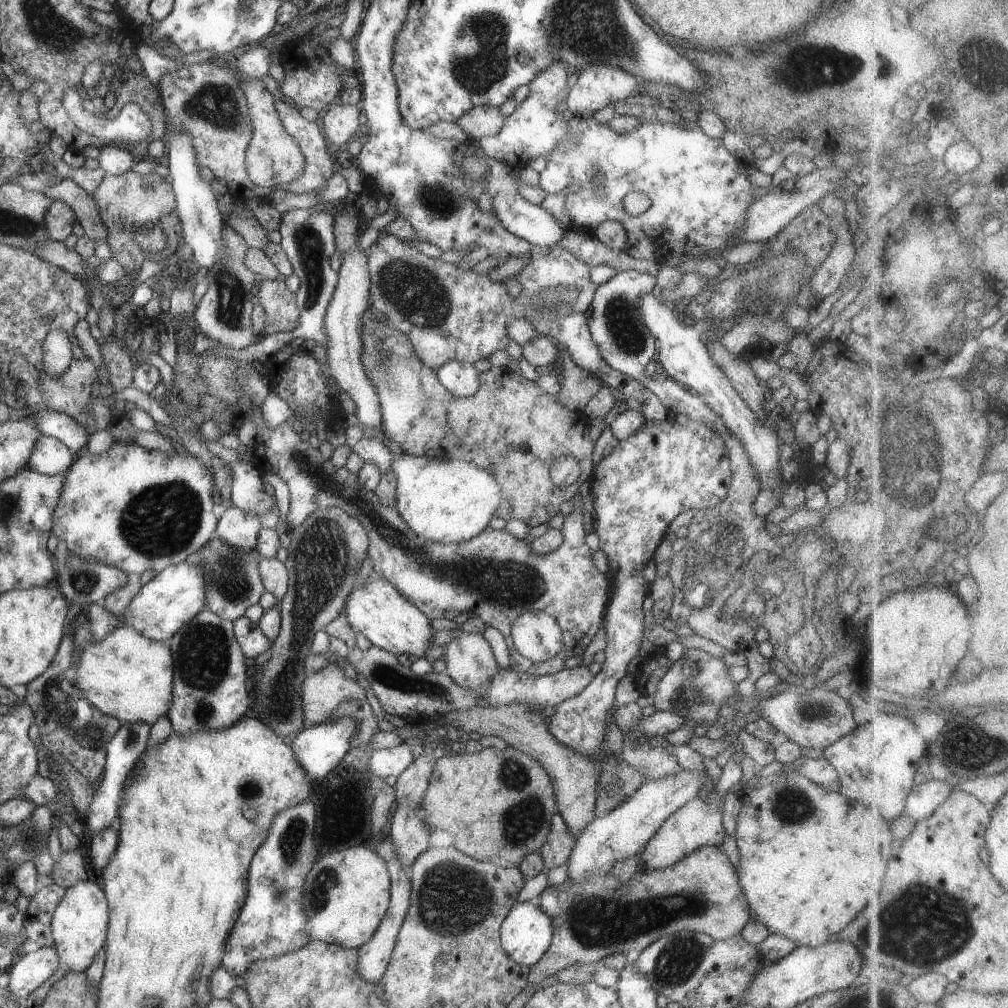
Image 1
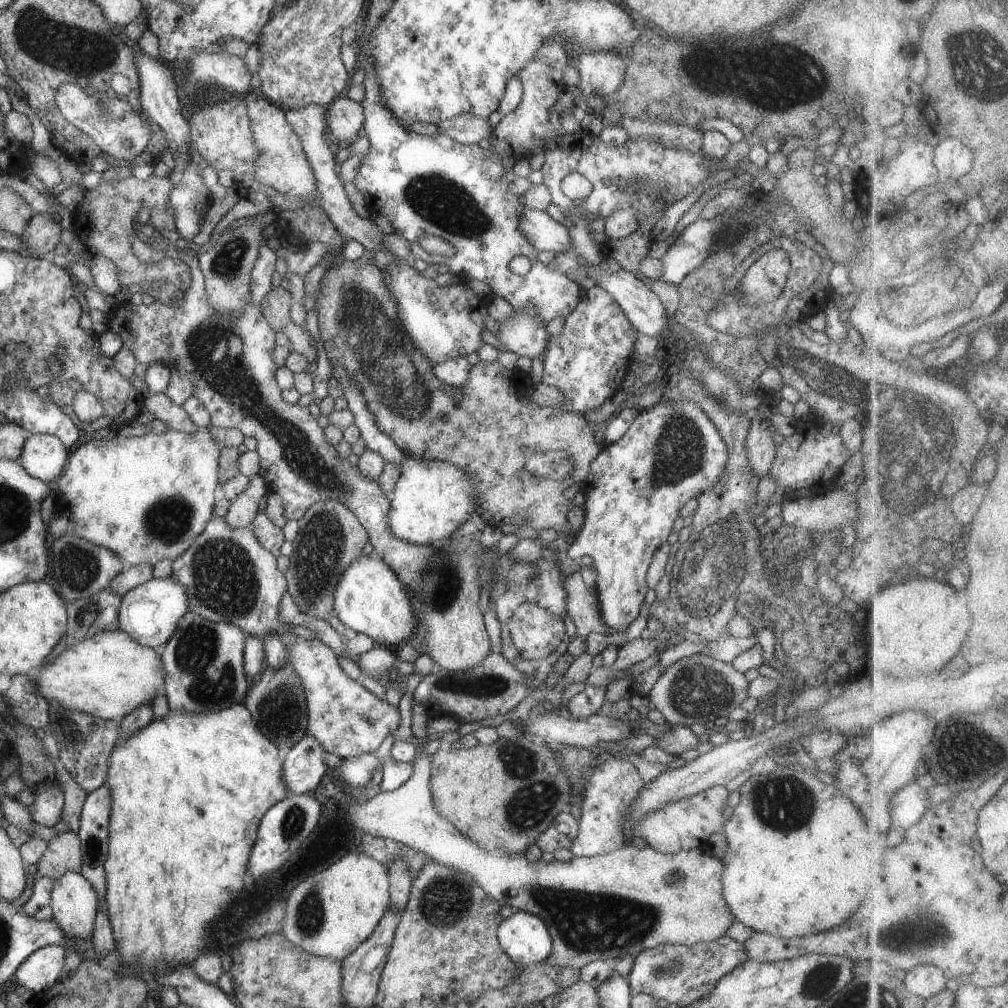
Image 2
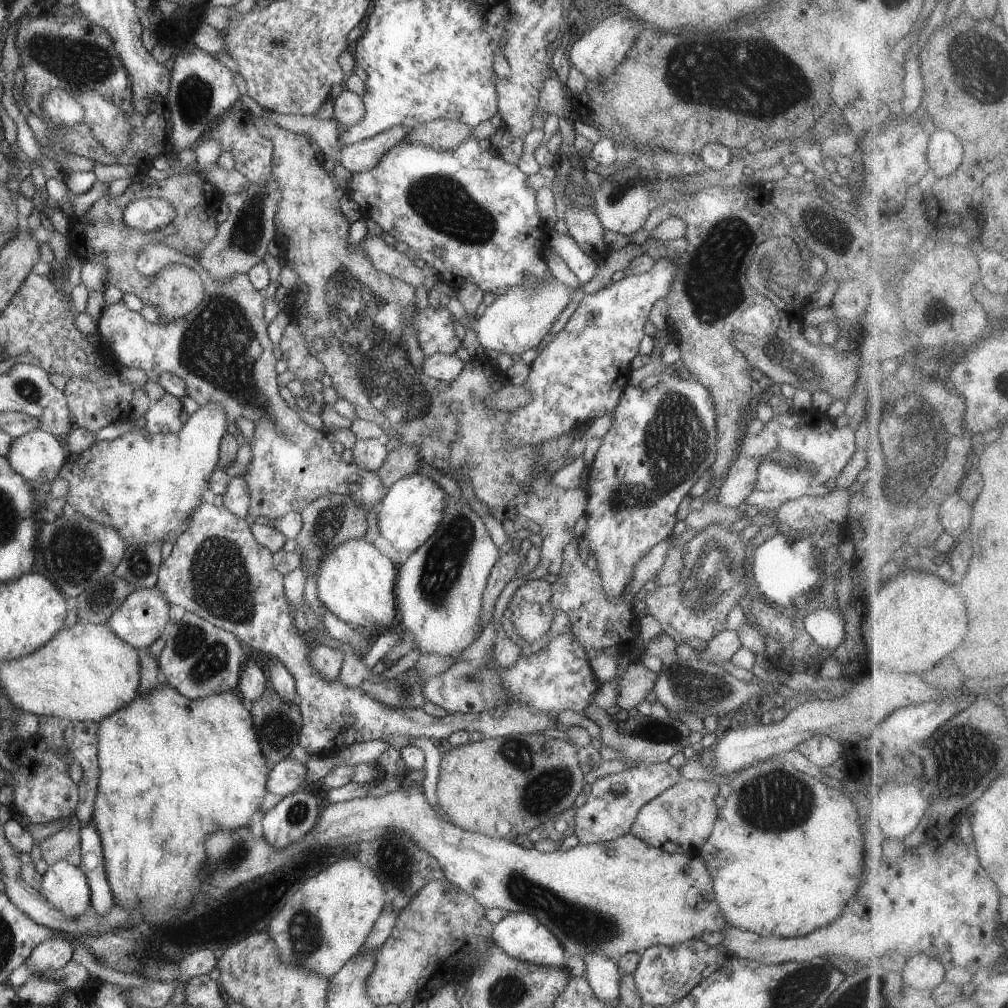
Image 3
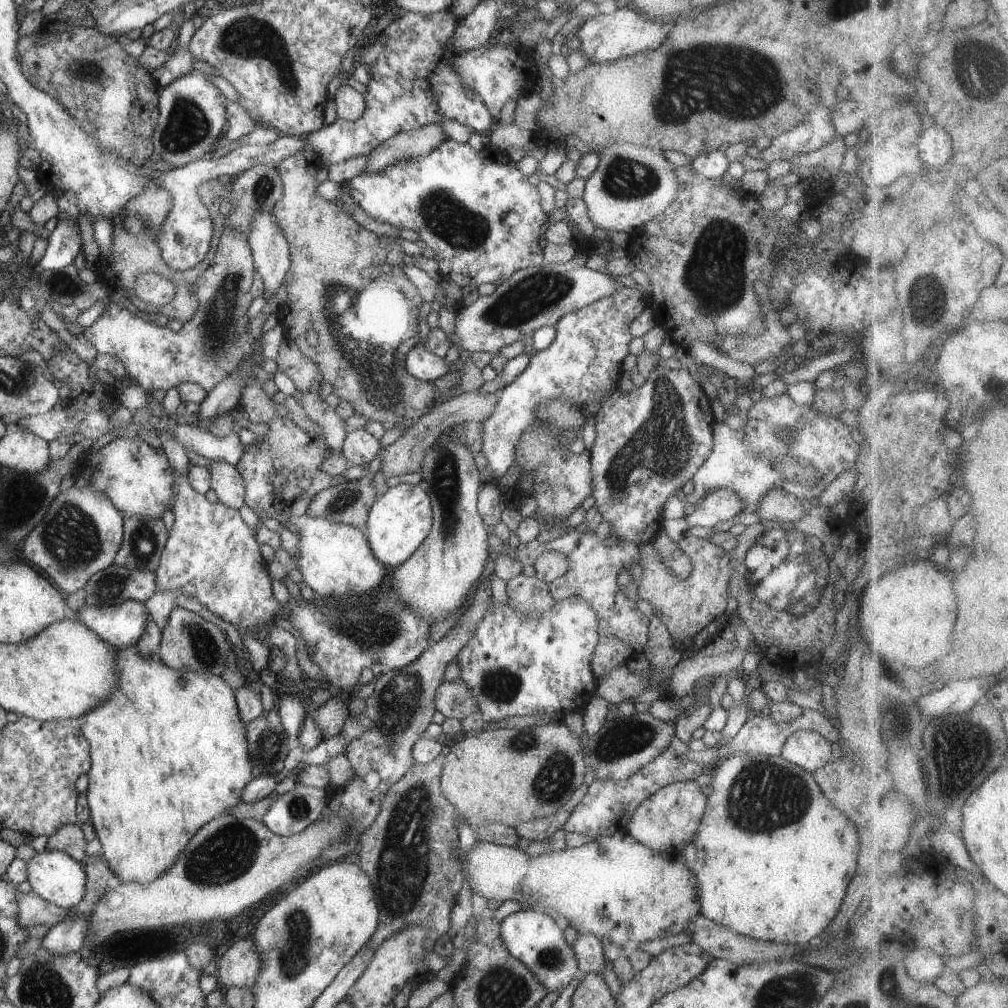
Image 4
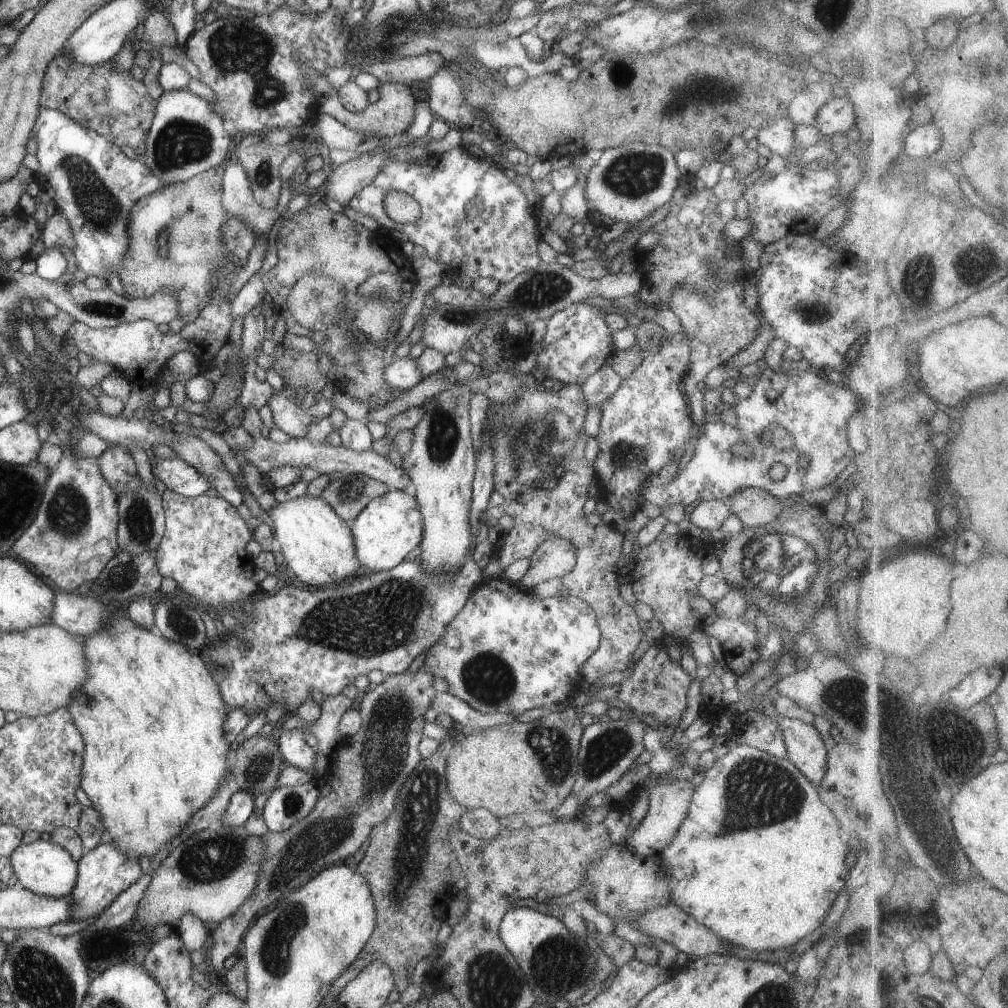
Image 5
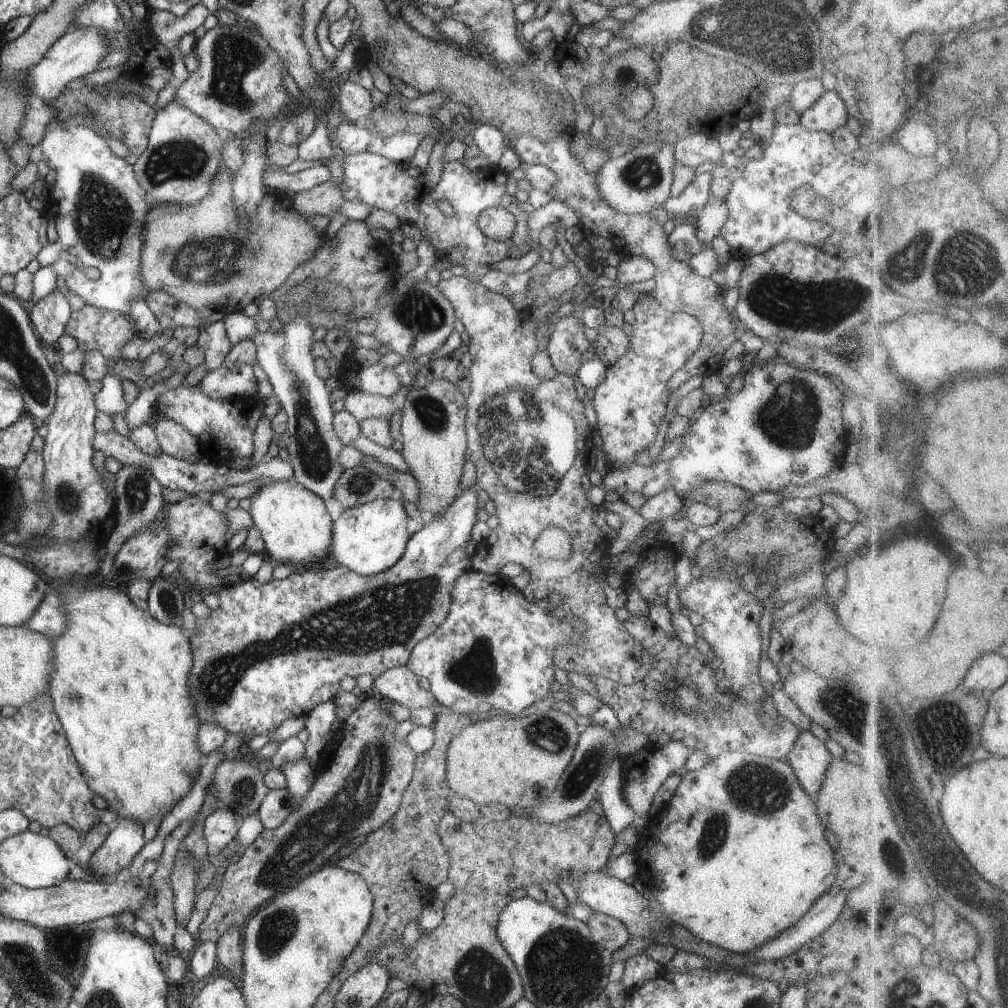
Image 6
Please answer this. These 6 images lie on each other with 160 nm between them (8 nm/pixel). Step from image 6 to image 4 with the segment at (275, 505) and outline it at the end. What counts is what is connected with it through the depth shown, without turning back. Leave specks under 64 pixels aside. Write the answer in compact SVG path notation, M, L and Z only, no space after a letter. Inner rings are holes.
M306 514L297 516L291 529L298 535L300 559L297 560L297 567L302 573L304 583L322 599L333 595L352 597L368 594L384 582L384 576L390 576L387 566L374 556L362 529Z

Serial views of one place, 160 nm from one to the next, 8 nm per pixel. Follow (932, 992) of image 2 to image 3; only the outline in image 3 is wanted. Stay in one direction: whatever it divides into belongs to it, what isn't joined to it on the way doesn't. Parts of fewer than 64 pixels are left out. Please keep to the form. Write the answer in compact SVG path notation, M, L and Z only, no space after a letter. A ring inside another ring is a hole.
M926 953L902 961L899 966L906 982L920 990L933 991L946 981L946 965L940 959L931 957Z

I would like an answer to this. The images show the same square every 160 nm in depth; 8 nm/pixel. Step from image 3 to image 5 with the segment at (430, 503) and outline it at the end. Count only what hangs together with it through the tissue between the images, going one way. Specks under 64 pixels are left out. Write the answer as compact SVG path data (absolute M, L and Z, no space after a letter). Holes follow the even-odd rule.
M392 490L374 498L349 526L354 538L354 552L366 572L391 570L417 552L422 541L422 514L414 496Z

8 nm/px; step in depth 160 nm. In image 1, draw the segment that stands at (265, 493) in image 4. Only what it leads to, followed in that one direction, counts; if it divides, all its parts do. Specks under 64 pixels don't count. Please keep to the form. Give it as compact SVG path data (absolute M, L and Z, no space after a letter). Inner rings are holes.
M203 357L201 358L200 372L209 386L207 394L216 396L228 404L224 413L210 410L212 418L218 424L228 421L239 427L246 417L254 419L258 438L258 448L253 451L255 467L260 474L265 471L278 474L288 485L291 494L287 515L289 532L294 527L300 526L315 510L338 507L345 510L346 514L357 518L369 534L367 553L370 562L372 562L374 575L385 578L392 586L395 586L406 600L417 606L418 610L421 610L430 620L448 618L448 620L456 621L469 616L480 616L482 622L501 632L510 642L513 620L516 620L526 611L542 611L552 615L560 625L563 634L562 650L553 659L542 664L536 664L525 656L518 654L516 649L510 648L511 668L516 672L530 675L551 675L565 668L564 664L566 664L566 659L569 656L583 656L583 652L588 648L605 618L605 610L609 599L609 582L606 574L599 573L598 569L594 567L593 552L586 545L587 532L584 528L583 508L581 507L579 492L571 500L574 504L574 511L564 524L562 544L550 554L534 552L531 544L527 544L524 539L519 539L506 529L495 530L490 527L470 540L457 543L432 542L410 530L397 510L384 506L374 492L366 490L360 484L357 475L352 474L345 467L337 469L330 461L326 461L321 456L318 448L312 448L309 441L301 440L298 425L292 425L292 422L295 421L294 417L288 418L290 422L284 421L275 429L268 429L262 419L261 406L258 409L253 407L251 402L243 396L241 387L237 386L237 380L244 370L244 366L240 366L240 362L236 362L236 360L228 361L228 359L212 358L211 360L204 360Z

